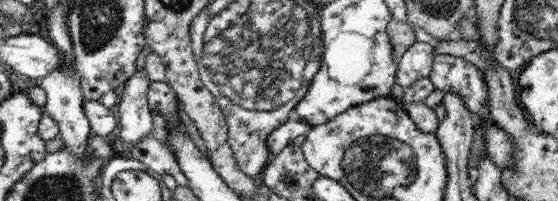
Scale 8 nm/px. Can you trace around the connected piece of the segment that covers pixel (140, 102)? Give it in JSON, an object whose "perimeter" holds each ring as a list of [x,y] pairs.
{"perimeter":[[[145,68],[136,71],[121,89],[115,108],[120,140],[125,144],[124,155],[129,158],[129,150],[153,130],[153,114],[147,99],[150,83]]]}

